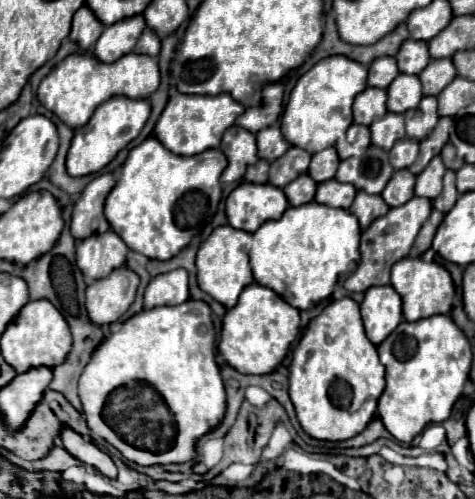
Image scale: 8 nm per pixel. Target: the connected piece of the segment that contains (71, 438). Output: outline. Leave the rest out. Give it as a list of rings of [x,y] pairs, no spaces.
[[[64,428],[62,434],[60,434],[60,440],[64,444],[64,448],[74,456],[78,458],[80,462],[88,464],[88,466],[94,466],[96,470],[100,470],[100,474],[104,474],[106,478],[116,478],[118,476],[118,470],[116,470],[116,464],[112,462],[112,458],[102,452],[100,448],[96,448],[92,442],[84,440],[80,434],[76,434],[74,430],[70,428]]]

